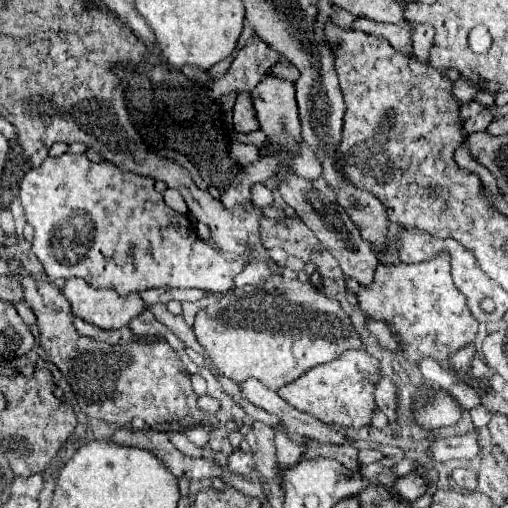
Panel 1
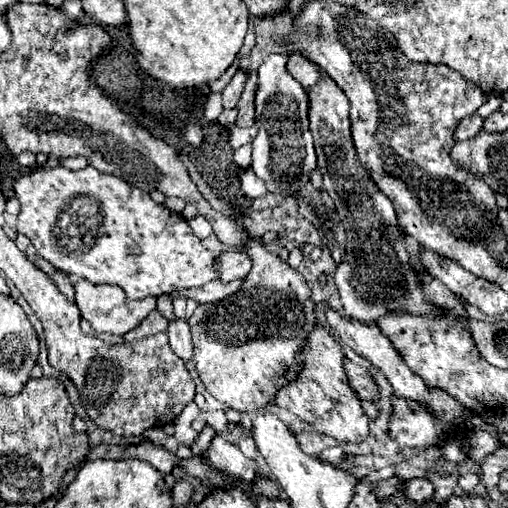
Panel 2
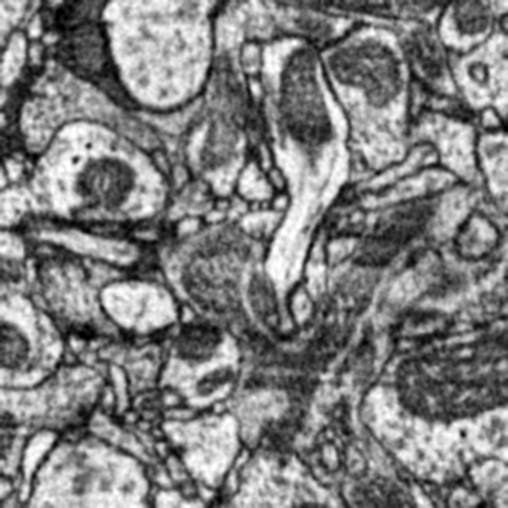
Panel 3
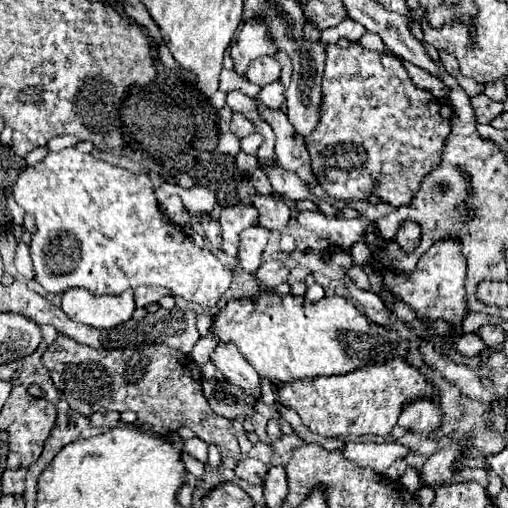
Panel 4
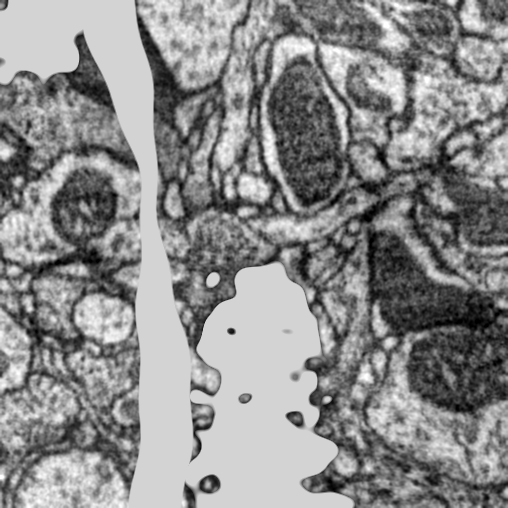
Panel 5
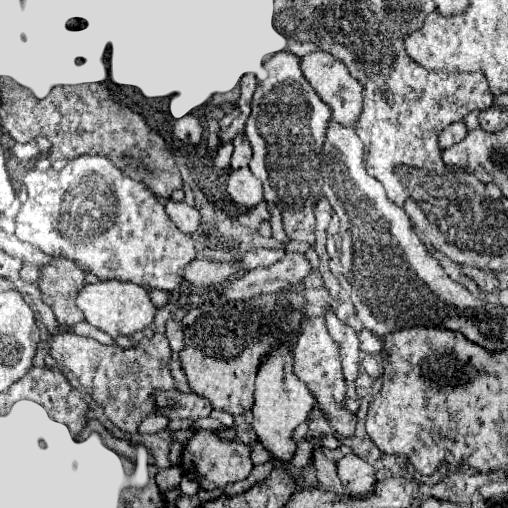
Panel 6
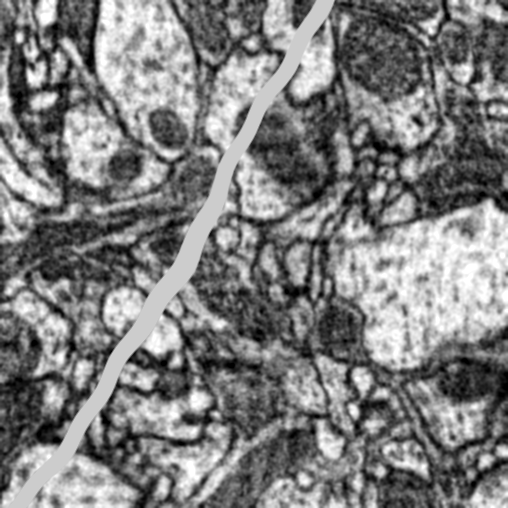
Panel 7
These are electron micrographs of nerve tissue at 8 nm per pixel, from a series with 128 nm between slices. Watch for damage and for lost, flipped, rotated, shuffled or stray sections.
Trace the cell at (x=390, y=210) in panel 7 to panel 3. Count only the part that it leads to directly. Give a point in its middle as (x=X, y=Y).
(x=337, y=250)

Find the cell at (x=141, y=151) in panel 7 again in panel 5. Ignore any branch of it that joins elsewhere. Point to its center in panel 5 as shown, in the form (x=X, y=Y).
(x=88, y=203)

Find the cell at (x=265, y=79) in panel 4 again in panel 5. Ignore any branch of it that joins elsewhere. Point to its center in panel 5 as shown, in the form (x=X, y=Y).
(x=371, y=86)

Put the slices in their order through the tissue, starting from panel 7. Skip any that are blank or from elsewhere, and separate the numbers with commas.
7, 3, 5, 6, 2, 1, 4

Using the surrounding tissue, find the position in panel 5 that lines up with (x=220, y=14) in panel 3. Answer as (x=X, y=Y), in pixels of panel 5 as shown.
(x=235, y=4)

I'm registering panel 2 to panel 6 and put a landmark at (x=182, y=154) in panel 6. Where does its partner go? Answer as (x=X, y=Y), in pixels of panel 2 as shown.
(x=184, y=156)

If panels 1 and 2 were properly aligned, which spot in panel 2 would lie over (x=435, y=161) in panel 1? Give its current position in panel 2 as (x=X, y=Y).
(x=437, y=162)

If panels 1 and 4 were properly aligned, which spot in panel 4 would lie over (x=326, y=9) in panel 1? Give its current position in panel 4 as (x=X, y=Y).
(x=317, y=6)

